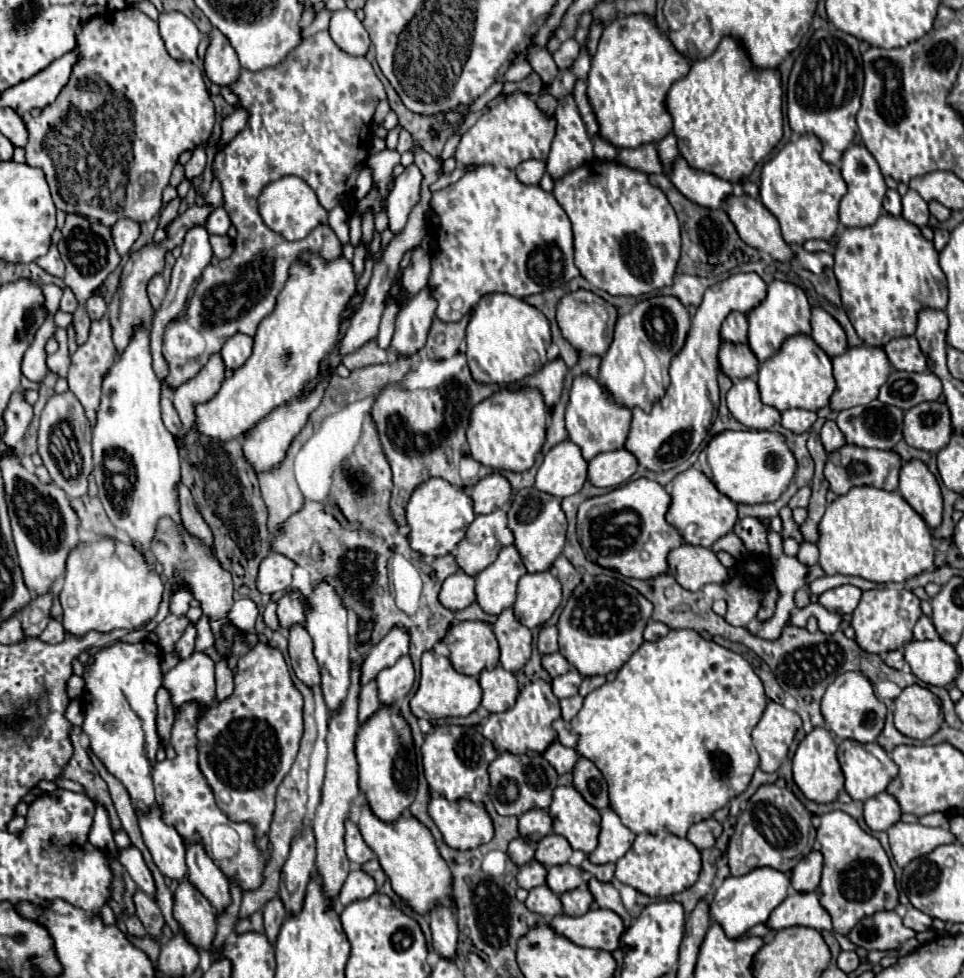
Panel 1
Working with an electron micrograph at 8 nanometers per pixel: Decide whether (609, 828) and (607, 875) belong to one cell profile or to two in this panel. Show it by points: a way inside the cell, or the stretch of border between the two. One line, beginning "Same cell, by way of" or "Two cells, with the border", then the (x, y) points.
Two cells, with the border (587, 859), (591, 861), (591, 864), (596, 865), (605, 865), (610, 863), (615, 864)

